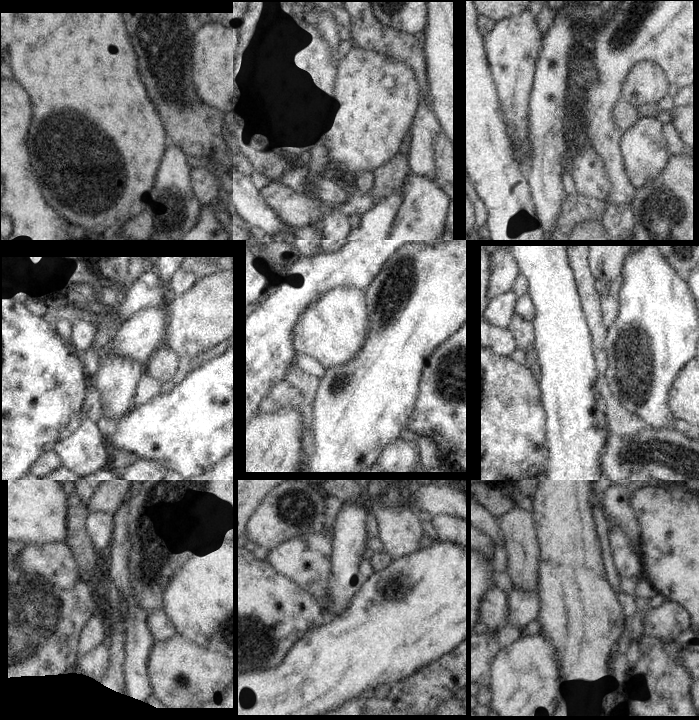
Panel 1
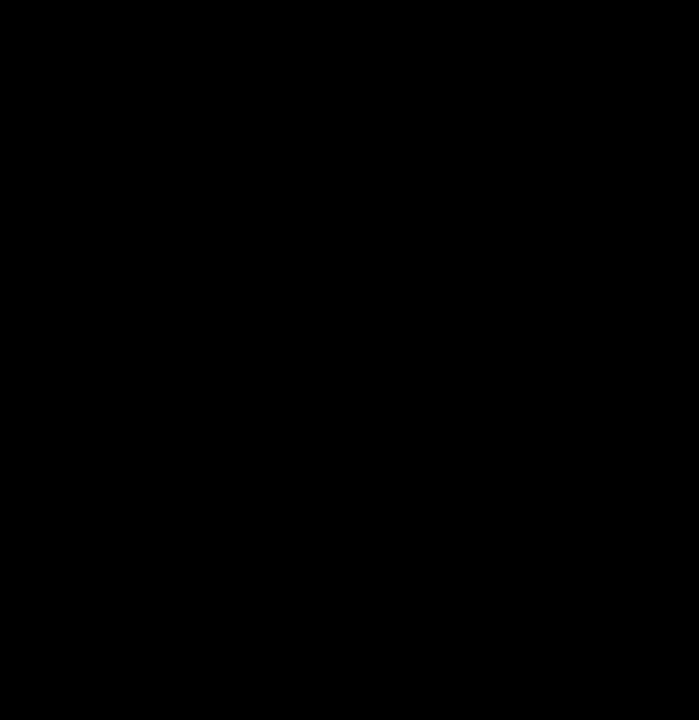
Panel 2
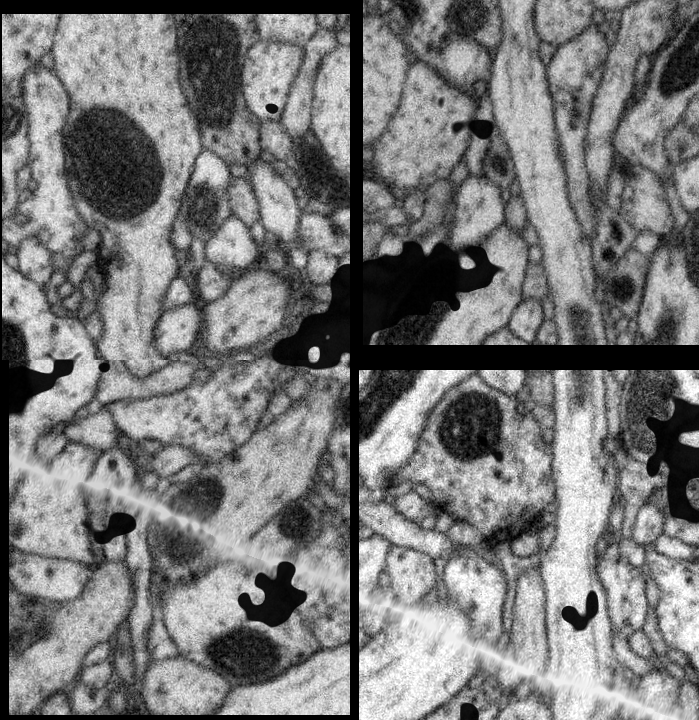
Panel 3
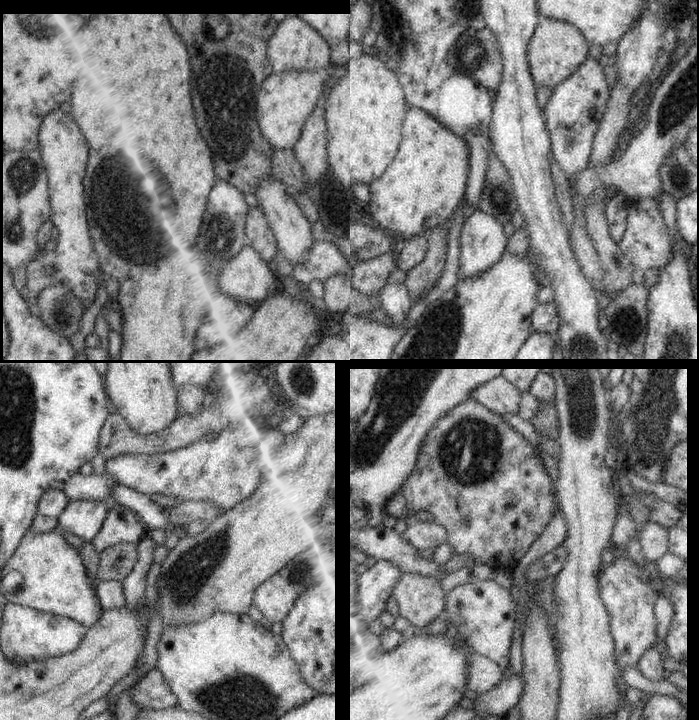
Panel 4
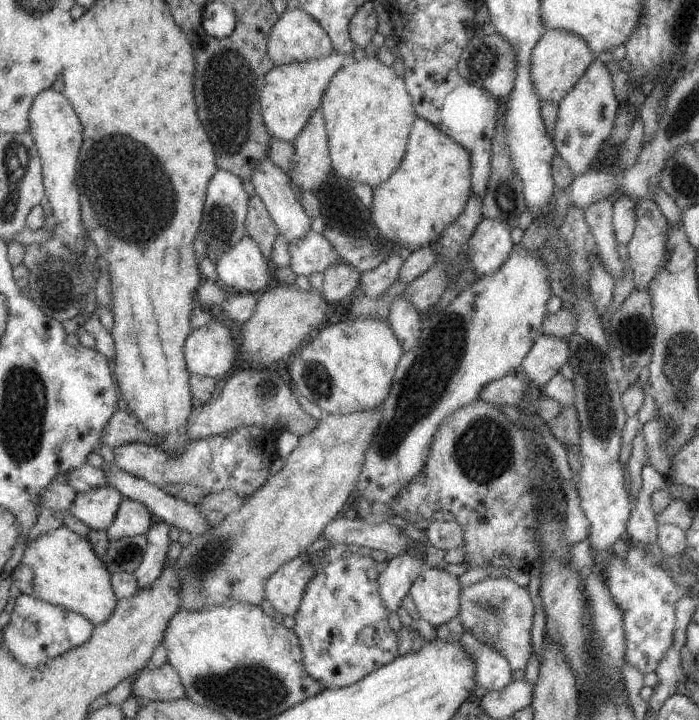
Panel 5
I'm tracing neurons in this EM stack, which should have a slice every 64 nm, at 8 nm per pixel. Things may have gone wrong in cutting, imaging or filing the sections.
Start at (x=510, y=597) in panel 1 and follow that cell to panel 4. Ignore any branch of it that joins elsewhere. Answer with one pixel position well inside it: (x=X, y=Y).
(x=497, y=701)

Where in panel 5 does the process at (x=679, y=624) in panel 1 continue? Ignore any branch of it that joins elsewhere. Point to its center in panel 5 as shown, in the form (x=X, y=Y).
(x=678, y=718)

